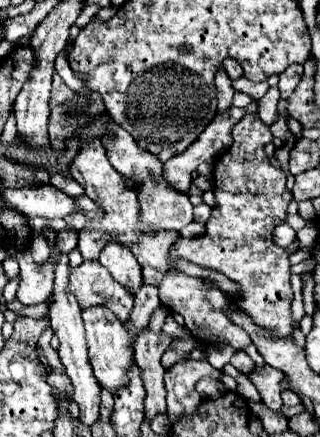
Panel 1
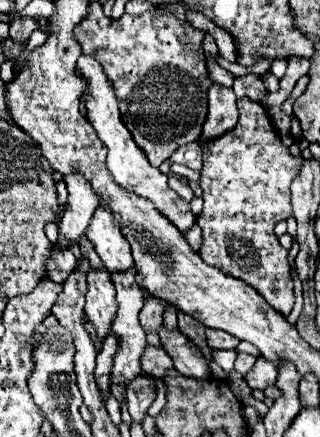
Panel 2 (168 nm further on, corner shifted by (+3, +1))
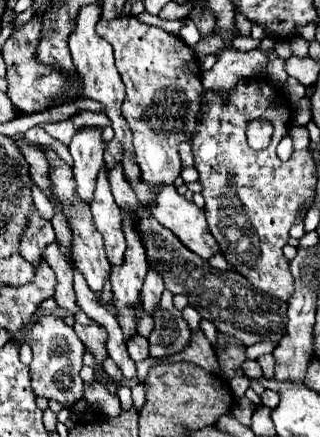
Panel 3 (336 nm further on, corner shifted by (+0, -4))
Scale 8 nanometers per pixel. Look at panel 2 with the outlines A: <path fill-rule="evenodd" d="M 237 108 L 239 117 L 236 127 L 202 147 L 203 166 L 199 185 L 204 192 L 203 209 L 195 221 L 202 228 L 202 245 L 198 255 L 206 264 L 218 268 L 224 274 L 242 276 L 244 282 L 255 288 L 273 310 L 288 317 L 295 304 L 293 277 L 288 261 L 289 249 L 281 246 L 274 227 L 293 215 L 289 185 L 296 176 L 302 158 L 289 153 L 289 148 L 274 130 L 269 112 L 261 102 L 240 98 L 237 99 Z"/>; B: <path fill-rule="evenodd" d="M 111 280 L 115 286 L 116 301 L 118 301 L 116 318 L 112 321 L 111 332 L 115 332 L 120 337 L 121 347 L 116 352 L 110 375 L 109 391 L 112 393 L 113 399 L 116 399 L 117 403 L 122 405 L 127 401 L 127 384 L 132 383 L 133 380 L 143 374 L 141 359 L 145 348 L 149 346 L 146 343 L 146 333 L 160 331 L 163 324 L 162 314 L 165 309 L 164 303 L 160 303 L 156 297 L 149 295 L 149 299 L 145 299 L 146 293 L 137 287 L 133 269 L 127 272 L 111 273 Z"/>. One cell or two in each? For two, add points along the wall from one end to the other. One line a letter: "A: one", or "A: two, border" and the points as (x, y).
A: one
B: two, border (145, 299), (138, 312), (139, 324), (145, 333)

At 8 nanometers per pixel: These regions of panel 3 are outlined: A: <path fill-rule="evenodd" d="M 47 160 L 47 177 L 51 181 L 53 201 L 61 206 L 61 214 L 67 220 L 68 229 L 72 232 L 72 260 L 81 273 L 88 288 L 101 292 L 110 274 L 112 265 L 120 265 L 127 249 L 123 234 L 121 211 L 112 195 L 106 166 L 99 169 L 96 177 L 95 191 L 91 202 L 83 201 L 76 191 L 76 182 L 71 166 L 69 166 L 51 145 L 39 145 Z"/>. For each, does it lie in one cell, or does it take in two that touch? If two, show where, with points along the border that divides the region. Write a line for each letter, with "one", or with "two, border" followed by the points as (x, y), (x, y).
A: two, border (89, 202), (94, 226), (103, 239), (104, 255), (111, 265)

